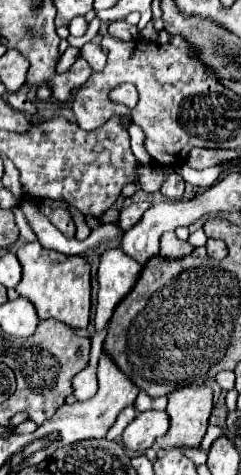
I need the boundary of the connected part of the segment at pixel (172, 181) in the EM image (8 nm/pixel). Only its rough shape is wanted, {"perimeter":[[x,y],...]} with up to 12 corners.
{"perimeter":[[168,175],[160,193],[170,201],[184,195],[184,179]]}

